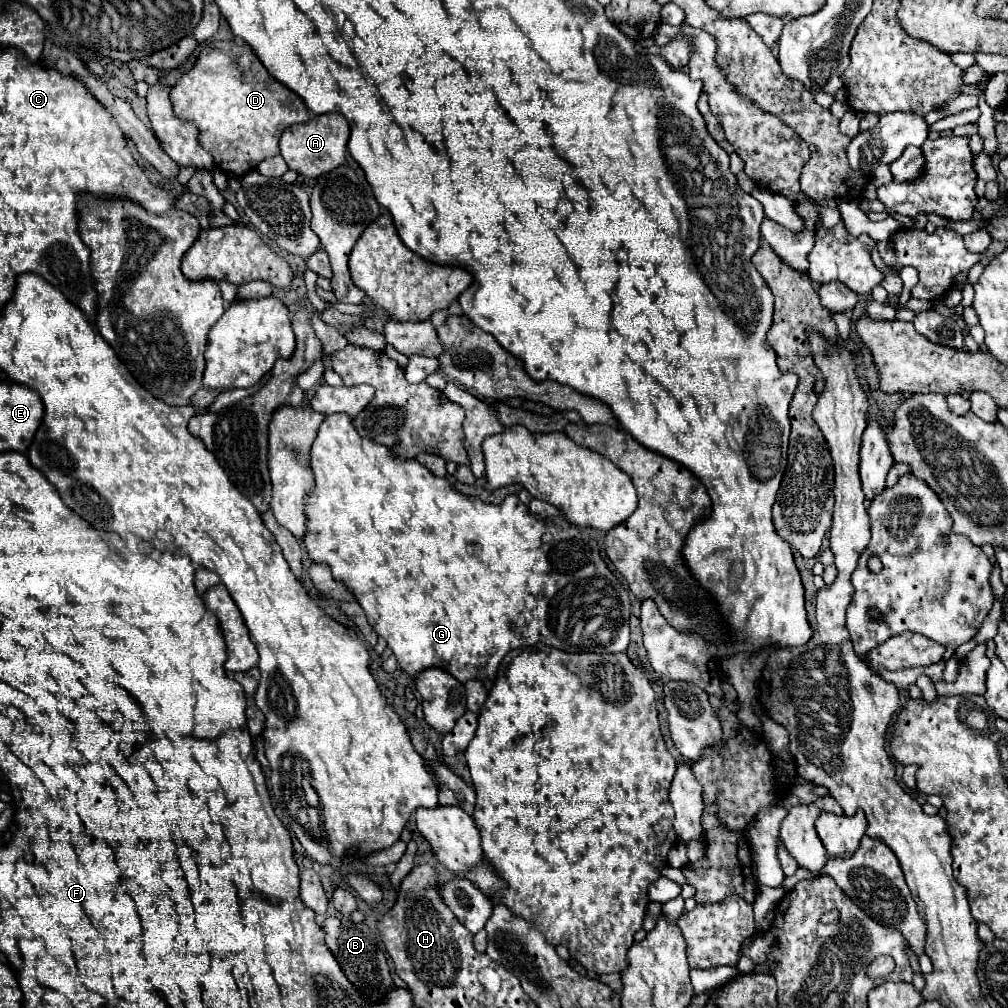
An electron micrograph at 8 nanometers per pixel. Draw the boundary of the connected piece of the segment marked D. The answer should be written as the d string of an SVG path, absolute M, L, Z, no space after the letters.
M213 41L205 45L195 61L195 65L183 73L177 85L169 93L171 105L177 119L191 121L199 129L199 145L213 155L215 165L223 173L231 173L231 177L247 175L249 171L257 169L257 165L267 159L279 155L279 137L285 127L295 123L305 123L311 119L305 103L291 93L283 83L273 79L263 63L257 59L253 49L247 43L237 45L235 41Z

